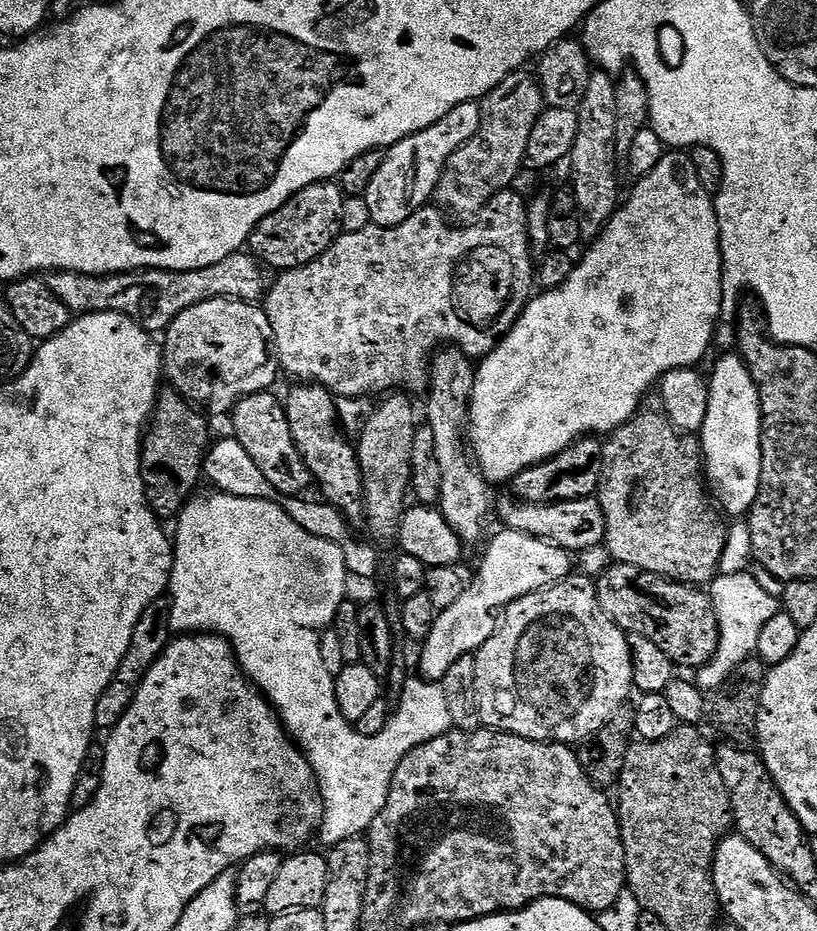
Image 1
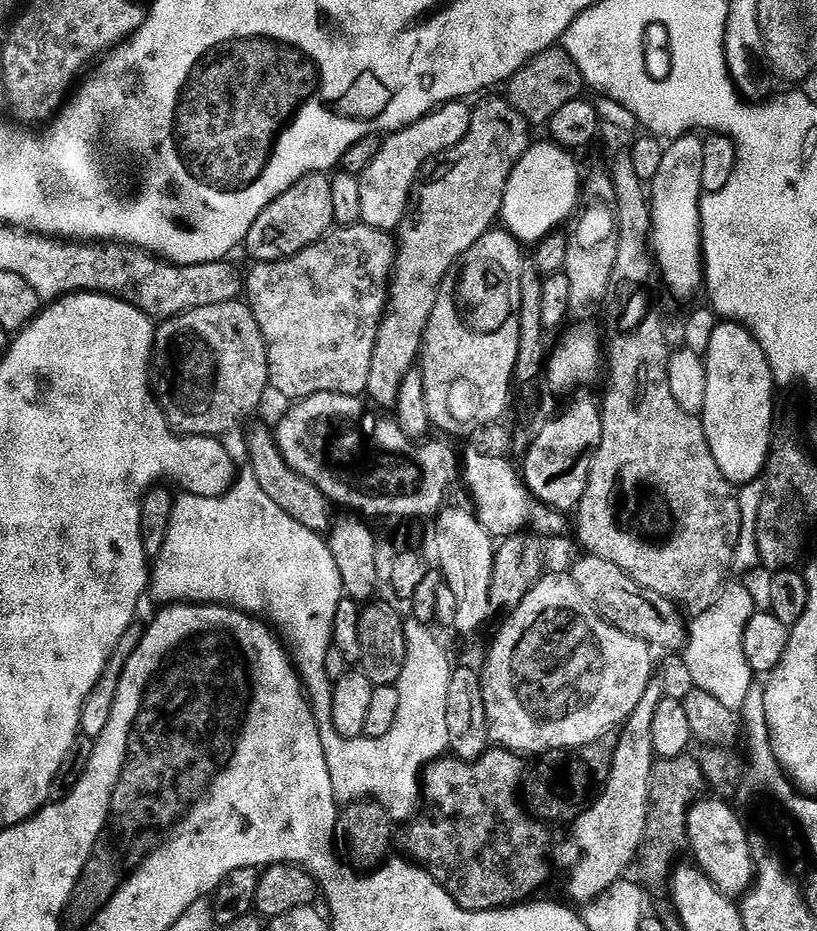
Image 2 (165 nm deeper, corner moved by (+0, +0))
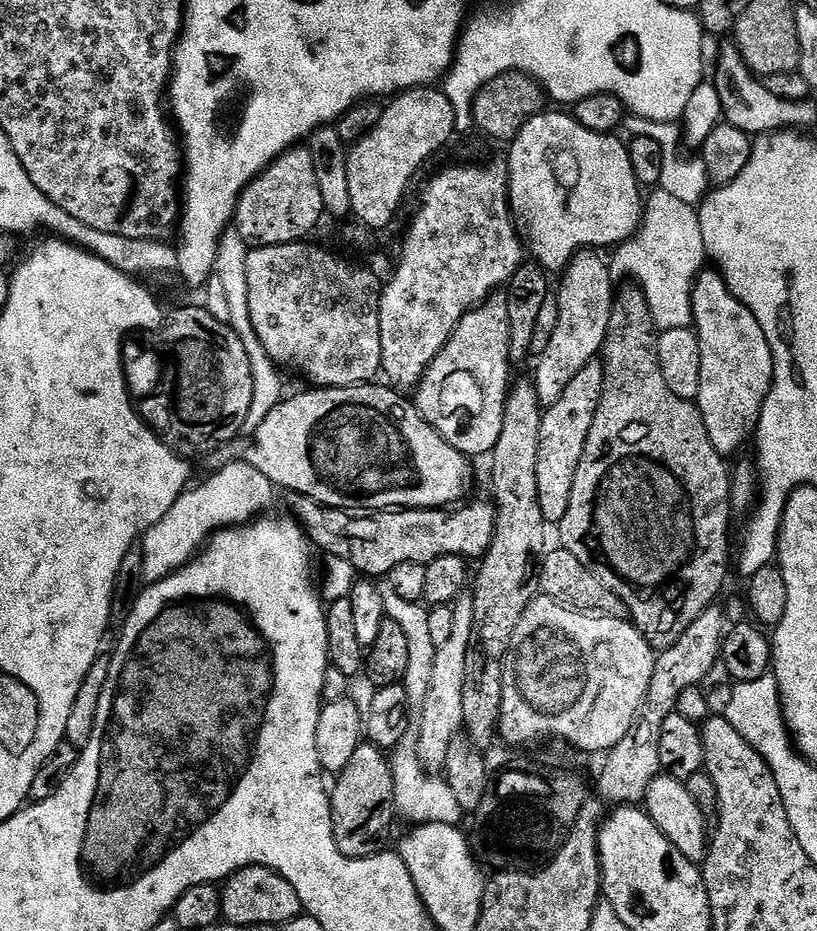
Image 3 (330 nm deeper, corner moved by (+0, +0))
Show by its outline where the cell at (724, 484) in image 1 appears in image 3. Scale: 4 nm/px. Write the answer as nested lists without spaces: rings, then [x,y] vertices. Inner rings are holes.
[[[705,270],[696,279],[696,285],[692,288],[692,322],[696,335],[700,337],[702,350],[702,382],[695,403],[700,409],[714,450],[719,456],[731,458],[747,440],[749,443],[753,439],[762,406],[768,391],[772,389],[772,348],[766,342],[766,334],[762,334],[762,326],[758,326],[758,318],[750,314],[743,302],[734,298],[728,283],[716,270]]]

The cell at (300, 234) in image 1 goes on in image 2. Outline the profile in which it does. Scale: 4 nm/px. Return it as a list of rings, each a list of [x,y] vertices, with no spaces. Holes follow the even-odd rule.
[[[311,172],[304,176],[286,194],[274,198],[262,214],[250,226],[250,234],[246,241],[246,249],[253,257],[253,261],[261,260],[285,260],[318,242],[323,236],[327,236],[336,224],[334,218],[334,201],[330,194],[331,179],[325,173]]]

